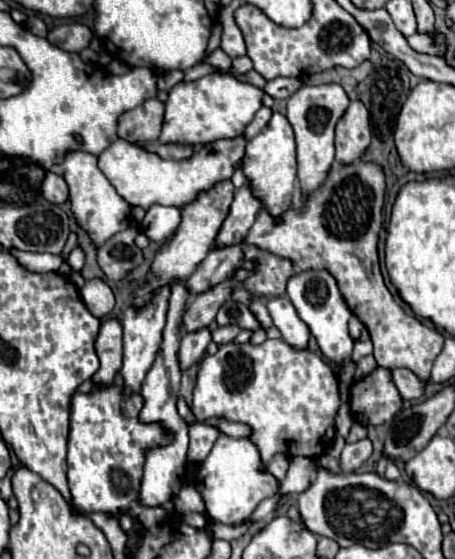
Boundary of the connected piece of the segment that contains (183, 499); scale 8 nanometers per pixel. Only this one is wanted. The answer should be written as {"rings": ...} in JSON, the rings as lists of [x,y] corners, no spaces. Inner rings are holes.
{"rings":[[[186,484],[180,494],[174,498],[174,506],[178,512],[186,514],[186,512],[198,512],[206,518],[206,528],[212,528],[214,526],[214,520],[210,518],[210,514],[206,512],[204,504],[202,504],[202,496],[198,494],[198,490],[194,488],[194,484]]]}

